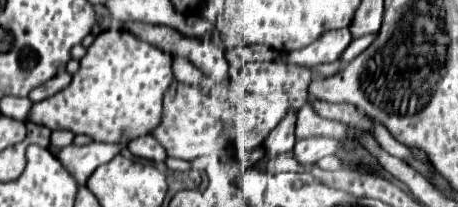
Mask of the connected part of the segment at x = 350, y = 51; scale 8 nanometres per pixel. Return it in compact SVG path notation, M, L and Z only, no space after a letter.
M370 33L370 35L362 35L362 37L358 37L358 39L354 39L352 43L350 43L350 47L342 53L342 61L344 63L348 63L348 61L352 61L356 55L360 55L372 41L376 39L376 33Z

